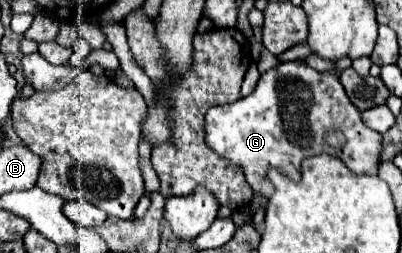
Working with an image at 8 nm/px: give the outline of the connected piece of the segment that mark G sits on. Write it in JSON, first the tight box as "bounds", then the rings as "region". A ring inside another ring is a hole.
{"bounds":[204,60,382,196],"region":[[[294,60],[294,62],[284,62],[278,64],[276,68],[264,72],[258,80],[256,90],[246,96],[240,98],[238,102],[232,104],[224,104],[224,106],[214,106],[206,112],[204,118],[204,132],[206,132],[206,144],[222,158],[230,160],[232,164],[240,166],[248,184],[252,186],[254,192],[262,192],[264,196],[272,194],[272,186],[266,178],[266,170],[268,168],[280,168],[286,170],[286,174],[290,174],[290,178],[298,180],[300,176],[300,162],[308,156],[316,156],[316,154],[332,154],[338,156],[354,174],[376,174],[378,166],[380,166],[380,150],[382,150],[382,134],[370,130],[362,118],[360,118],[360,110],[348,100],[340,78],[334,72],[316,72],[314,68],[310,68],[306,62],[302,60]],[[328,132],[340,132],[344,134],[346,142],[340,148],[334,148],[326,142],[326,134]]]}

